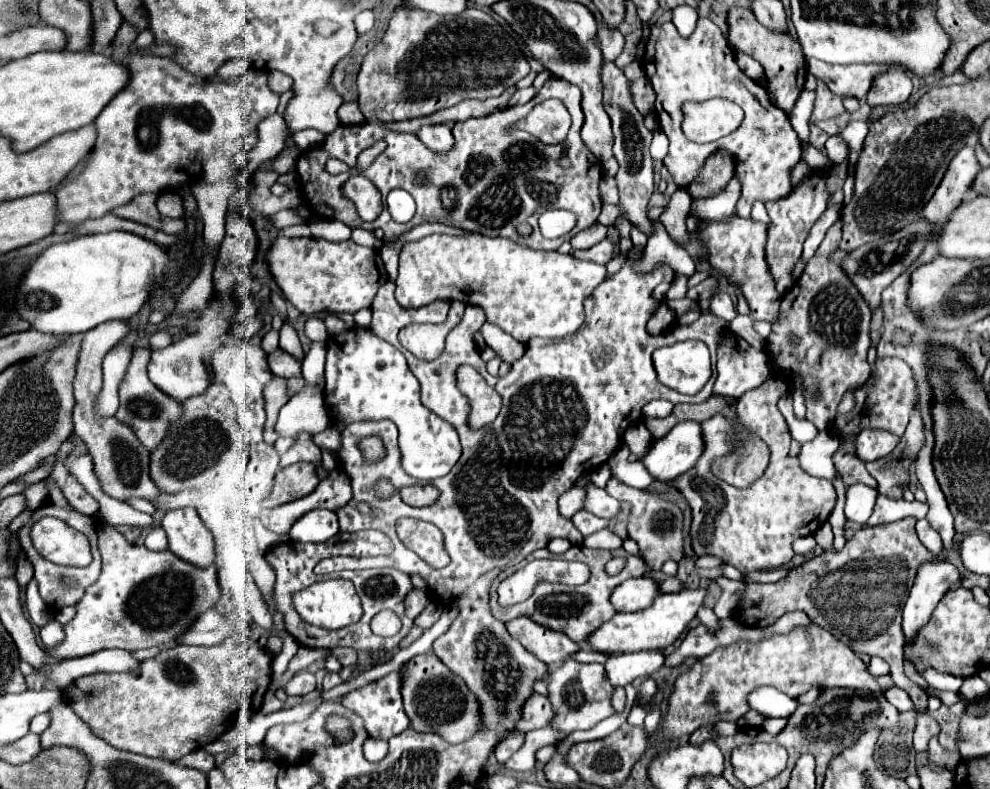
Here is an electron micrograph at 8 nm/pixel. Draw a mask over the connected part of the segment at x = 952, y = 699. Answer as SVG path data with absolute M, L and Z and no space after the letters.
M921 687L921 689L923 689L928 696L937 697L941 699L943 703L947 703L947 705L955 705L955 703L959 703L959 701L961 701L959 693L949 693L949 691L938 690L932 687Z

